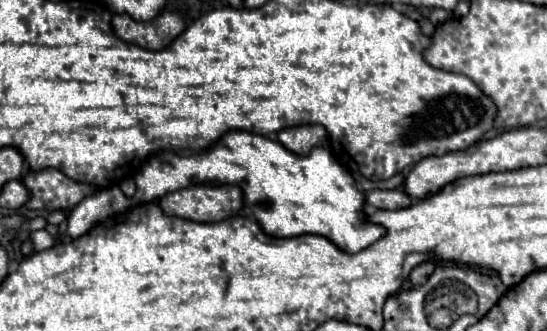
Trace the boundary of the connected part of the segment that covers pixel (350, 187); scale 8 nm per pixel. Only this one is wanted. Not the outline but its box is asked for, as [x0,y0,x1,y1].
[68,130,384,252]

